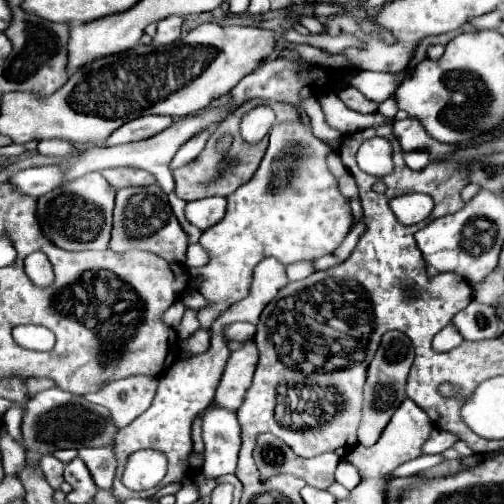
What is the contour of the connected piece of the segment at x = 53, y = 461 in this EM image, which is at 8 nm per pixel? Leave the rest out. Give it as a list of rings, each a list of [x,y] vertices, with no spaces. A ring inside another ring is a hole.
[[[43,456],[41,458],[41,470],[53,490],[59,490],[63,482],[63,462],[59,462],[55,456]]]

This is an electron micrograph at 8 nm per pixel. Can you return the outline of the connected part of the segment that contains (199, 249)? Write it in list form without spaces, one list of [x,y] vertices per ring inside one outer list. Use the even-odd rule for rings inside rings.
[[[191,244],[189,250],[187,250],[187,266],[189,268],[199,268],[199,266],[205,266],[209,262],[209,252],[199,244]]]

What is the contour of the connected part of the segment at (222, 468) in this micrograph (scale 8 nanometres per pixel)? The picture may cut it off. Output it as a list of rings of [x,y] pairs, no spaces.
[[[209,408],[203,416],[203,440],[205,476],[219,478],[223,474],[233,474],[241,448],[241,426],[235,412]]]

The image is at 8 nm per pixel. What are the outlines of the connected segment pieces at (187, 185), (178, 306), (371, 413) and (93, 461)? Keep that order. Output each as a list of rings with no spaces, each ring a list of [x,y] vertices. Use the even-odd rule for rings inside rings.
[[[251,100],[243,106],[239,106],[235,112],[231,112],[229,116],[225,116],[225,120],[217,126],[217,130],[213,132],[213,136],[207,140],[207,146],[203,148],[203,152],[191,160],[189,164],[185,164],[183,168],[177,168],[173,170],[173,178],[175,178],[175,194],[179,198],[183,198],[185,202],[191,202],[191,200],[201,200],[201,198],[207,198],[207,196],[229,196],[231,192],[235,192],[241,184],[245,184],[247,180],[251,180],[251,176],[255,174],[255,170],[259,168],[259,162],[265,154],[265,148],[267,146],[249,146],[245,144],[245,140],[241,140],[239,136],[239,122],[241,122],[241,116],[257,106],[259,100]],[[223,132],[233,132],[233,144],[229,148],[229,152],[225,154],[217,154],[215,152],[215,140],[219,134]]]
[[[181,300],[175,301],[171,307],[164,313],[163,322],[172,328],[176,328],[183,317],[186,310],[184,303]]]
[[[397,330],[385,332],[379,344],[379,350],[375,352],[373,362],[369,364],[367,372],[367,384],[363,390],[363,406],[361,406],[361,420],[365,420],[365,446],[373,446],[385,426],[389,424],[393,412],[399,408],[399,404],[407,398],[405,396],[405,380],[409,374],[409,368],[413,364],[413,344],[411,340]]]
[[[105,444],[101,448],[81,448],[79,458],[89,468],[97,488],[111,488],[117,468],[117,458],[113,452],[113,444]]]

